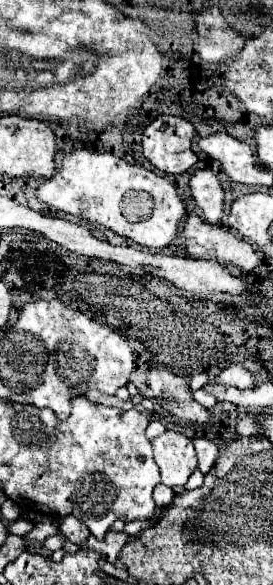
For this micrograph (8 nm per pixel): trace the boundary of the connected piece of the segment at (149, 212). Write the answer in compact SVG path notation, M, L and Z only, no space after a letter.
M87 149L65 155L61 173L41 183L37 199L75 217L99 223L145 247L173 245L179 235L179 223L185 217L185 203L165 177L141 165L131 165L113 153Z

